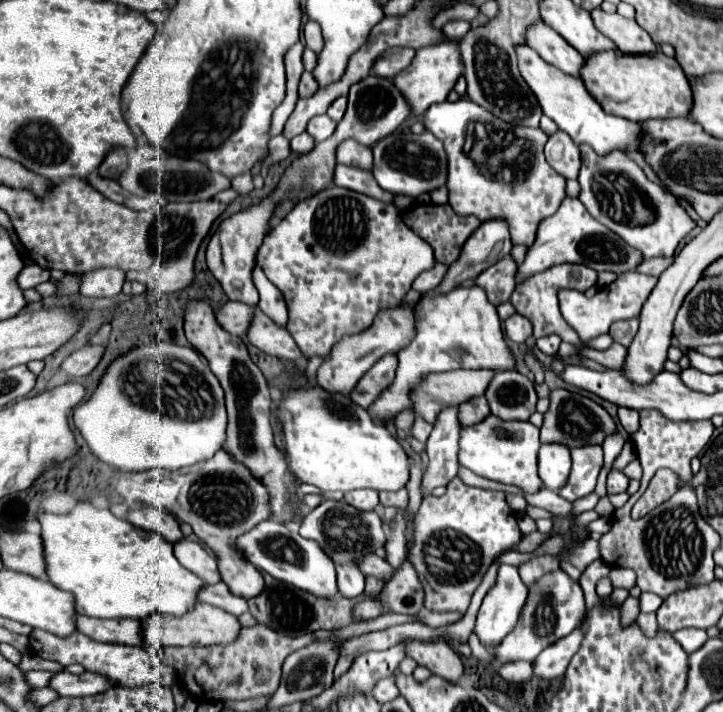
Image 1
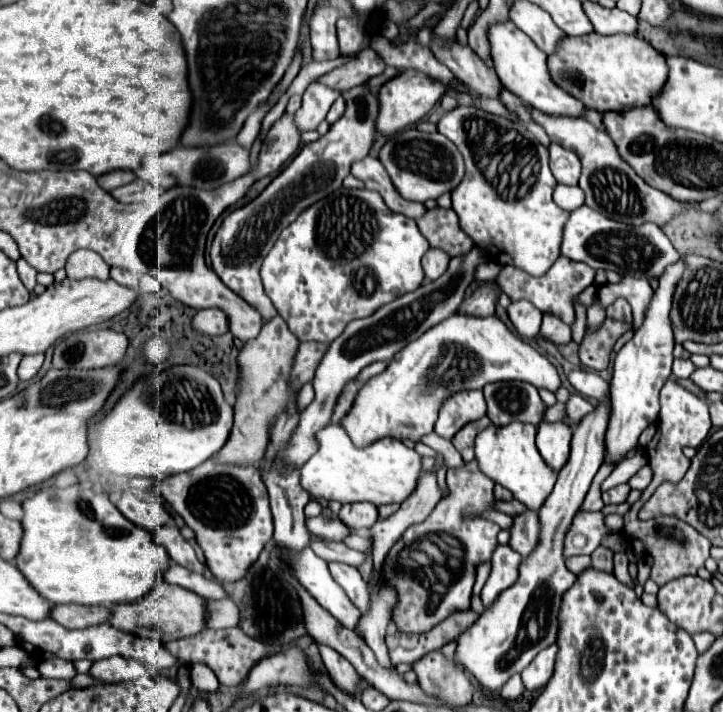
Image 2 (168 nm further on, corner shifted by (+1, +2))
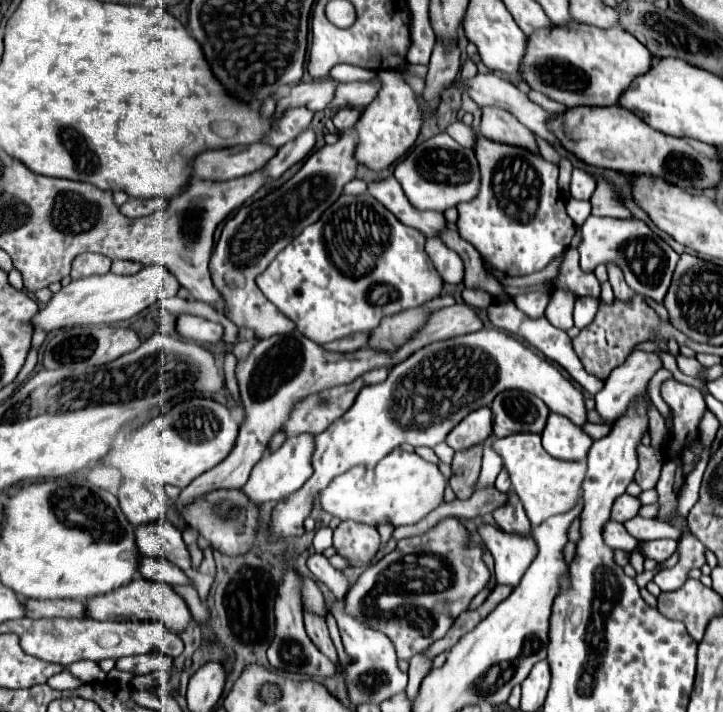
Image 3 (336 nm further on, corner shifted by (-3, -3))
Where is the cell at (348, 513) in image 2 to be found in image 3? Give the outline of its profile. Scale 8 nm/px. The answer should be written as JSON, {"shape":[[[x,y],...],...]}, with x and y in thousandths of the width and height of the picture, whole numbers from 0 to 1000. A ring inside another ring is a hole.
{"shape":[[[477,730],[463,742],[461,767],[466,778],[485,787],[485,795],[508,795],[524,775],[524,747],[513,736]]]}

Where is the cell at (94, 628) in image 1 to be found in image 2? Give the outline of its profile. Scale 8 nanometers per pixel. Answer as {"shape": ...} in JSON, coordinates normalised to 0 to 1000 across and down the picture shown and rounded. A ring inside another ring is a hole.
{"shape":[[[73,850],[71,853],[71,861],[68,867],[79,875],[84,875],[87,881],[95,881],[95,883],[115,883],[115,881],[123,881],[123,878],[137,878],[137,875],[145,875],[151,872],[151,864],[154,864],[154,855],[151,853],[142,853],[142,850]]]}

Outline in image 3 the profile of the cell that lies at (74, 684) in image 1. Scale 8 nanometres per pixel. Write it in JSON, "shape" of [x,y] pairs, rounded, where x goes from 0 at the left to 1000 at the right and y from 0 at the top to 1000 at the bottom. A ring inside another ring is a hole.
{"shape":[[[192,919],[192,921],[176,921],[165,924],[159,938],[167,944],[184,944],[187,949],[192,947],[206,947],[214,941],[234,941],[239,935],[239,927],[225,919]]]}

